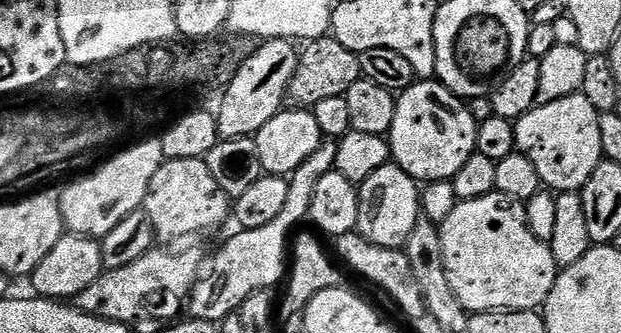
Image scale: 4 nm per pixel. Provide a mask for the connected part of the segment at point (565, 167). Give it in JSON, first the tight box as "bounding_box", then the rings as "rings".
{"bounding_box":[514,92,605,194],"rings":[[[582,92],[557,99],[553,103],[536,104],[535,108],[514,122],[514,126],[516,150],[527,156],[529,163],[537,167],[540,182],[556,194],[579,193],[585,183],[589,183],[589,175],[593,175],[593,171],[597,171],[599,164],[605,160],[601,147],[599,112],[593,107],[593,103],[589,103],[589,99],[583,97]]]}

